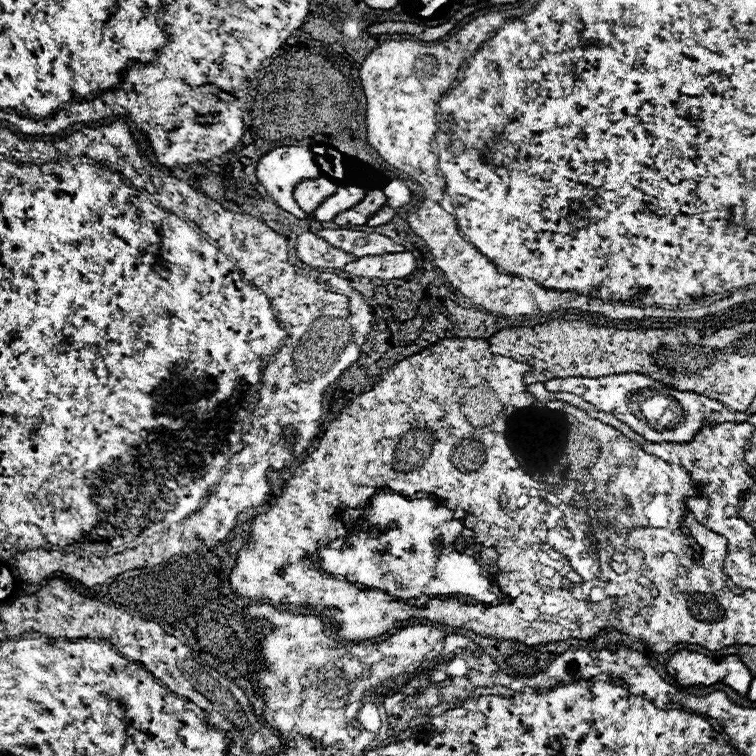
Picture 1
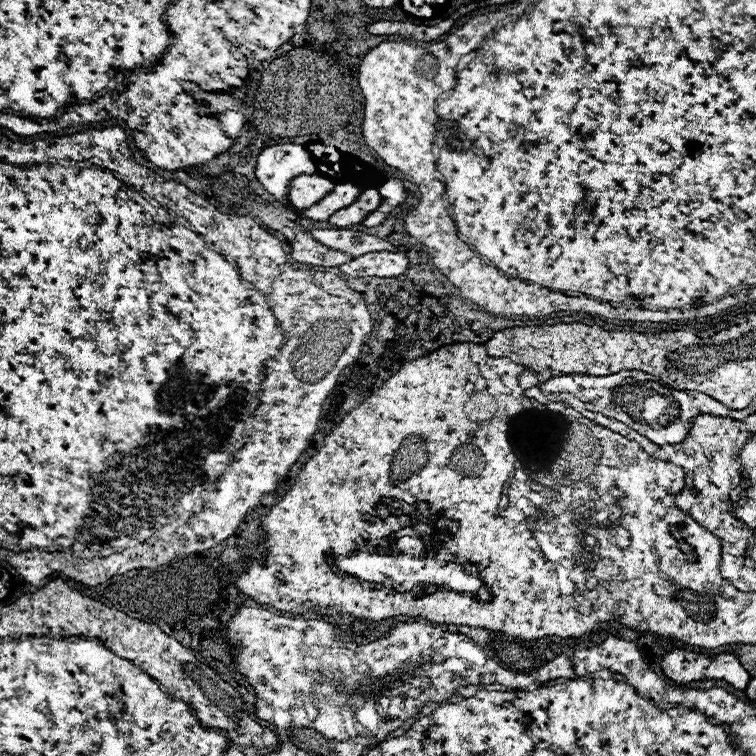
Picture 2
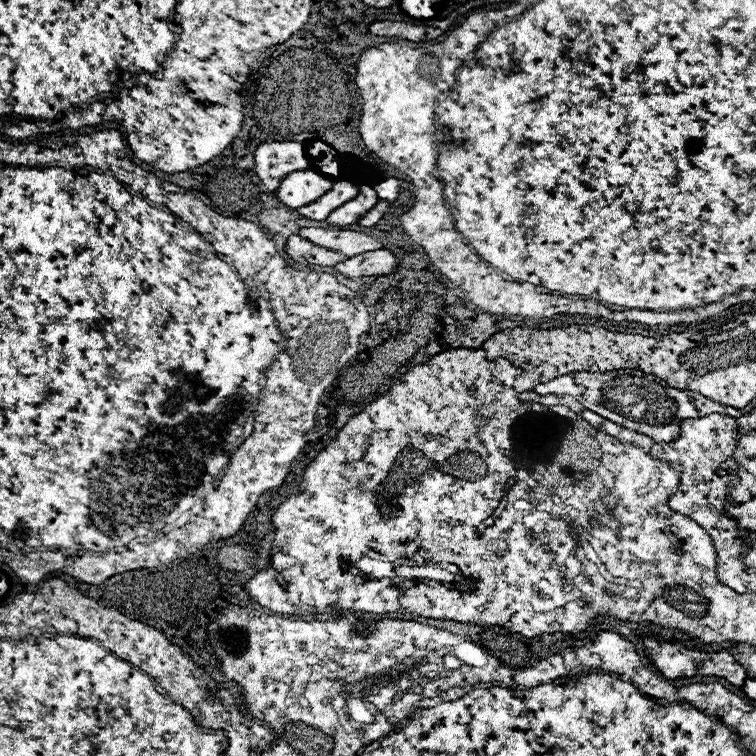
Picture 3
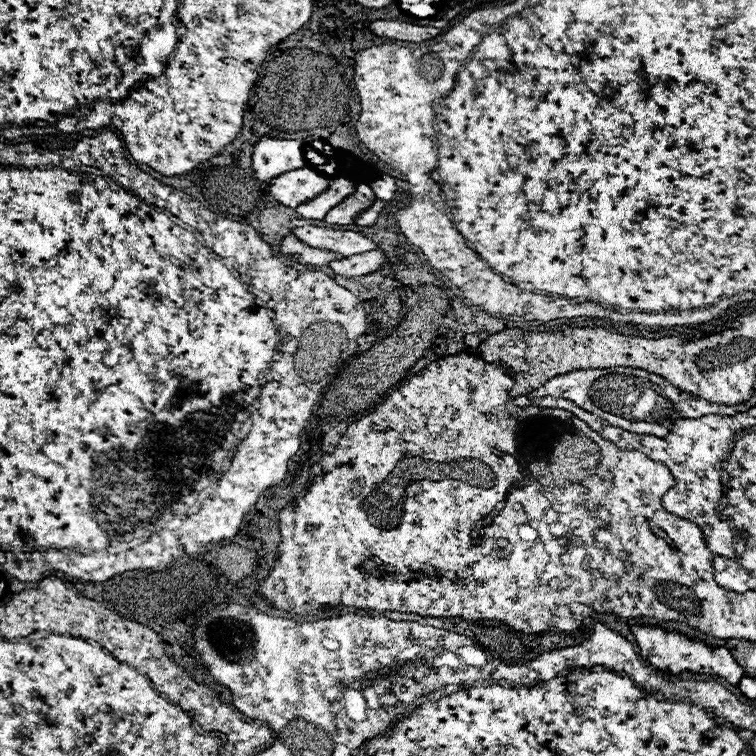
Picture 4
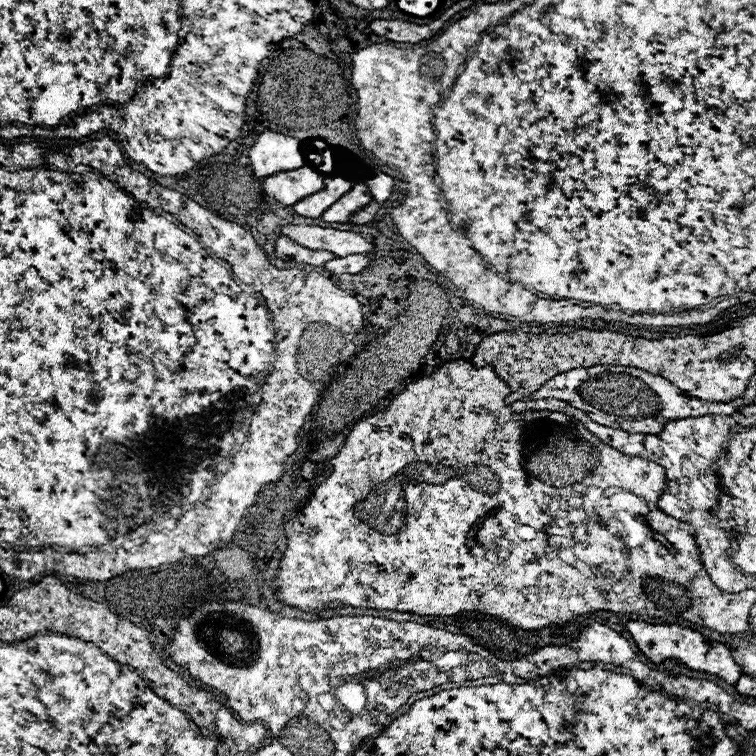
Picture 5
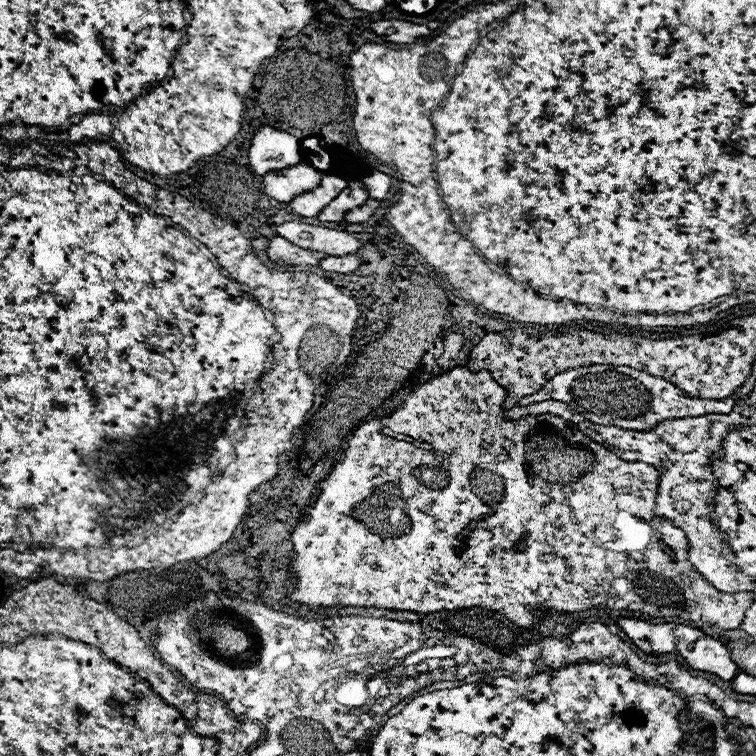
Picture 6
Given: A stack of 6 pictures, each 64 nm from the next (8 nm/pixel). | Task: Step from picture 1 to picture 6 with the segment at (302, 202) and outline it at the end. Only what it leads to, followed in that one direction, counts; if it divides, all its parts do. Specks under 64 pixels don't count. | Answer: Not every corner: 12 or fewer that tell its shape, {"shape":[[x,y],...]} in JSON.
{"shape":[[308,162],[264,174],[264,192],[278,202],[316,188]]}

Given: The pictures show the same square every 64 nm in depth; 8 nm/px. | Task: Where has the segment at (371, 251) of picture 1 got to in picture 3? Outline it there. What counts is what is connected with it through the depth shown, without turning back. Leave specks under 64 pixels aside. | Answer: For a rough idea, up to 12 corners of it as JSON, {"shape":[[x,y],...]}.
{"shape":[[300,228],[312,244],[342,252],[346,258],[384,248],[354,230]]}

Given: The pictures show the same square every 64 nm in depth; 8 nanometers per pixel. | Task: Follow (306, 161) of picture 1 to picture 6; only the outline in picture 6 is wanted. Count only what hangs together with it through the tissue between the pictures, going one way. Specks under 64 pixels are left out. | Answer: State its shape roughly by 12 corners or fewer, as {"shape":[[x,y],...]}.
{"shape":[[260,126],[248,148],[254,174],[302,162],[300,140]]}

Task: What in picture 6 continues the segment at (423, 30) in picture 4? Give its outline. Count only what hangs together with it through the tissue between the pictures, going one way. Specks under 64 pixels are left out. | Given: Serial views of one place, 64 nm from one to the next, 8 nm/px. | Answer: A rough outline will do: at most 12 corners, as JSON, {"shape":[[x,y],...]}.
{"shape":[[406,20],[372,22],[386,42],[410,44],[430,36],[430,28]]}

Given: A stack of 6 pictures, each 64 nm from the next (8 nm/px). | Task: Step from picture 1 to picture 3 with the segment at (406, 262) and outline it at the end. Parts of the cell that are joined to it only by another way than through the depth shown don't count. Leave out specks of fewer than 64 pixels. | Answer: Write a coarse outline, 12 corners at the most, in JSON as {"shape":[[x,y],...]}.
{"shape":[[374,250],[334,264],[346,278],[386,276],[396,258]]}

